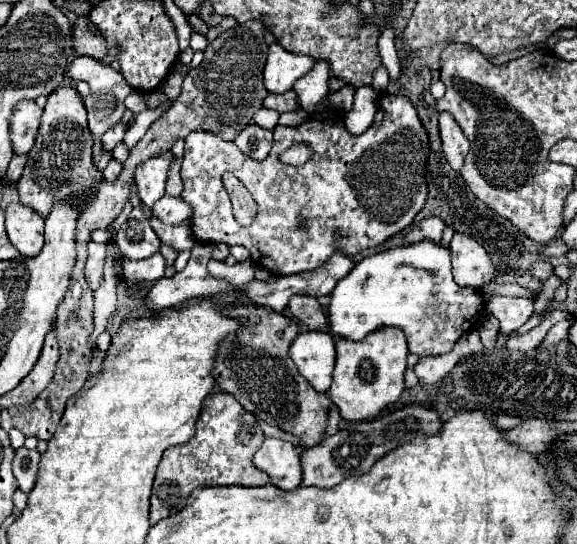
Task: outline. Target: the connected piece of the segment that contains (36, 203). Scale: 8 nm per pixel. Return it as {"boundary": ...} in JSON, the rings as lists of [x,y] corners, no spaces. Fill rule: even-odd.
{"boundary":[[[58,87],[48,95],[36,145],[28,153],[24,173],[16,183],[20,203],[32,207],[34,211],[46,217],[54,201],[64,199],[68,195],[80,201],[88,197],[100,181],[102,175],[92,163],[92,135],[88,129],[84,101],[74,87]]]}

